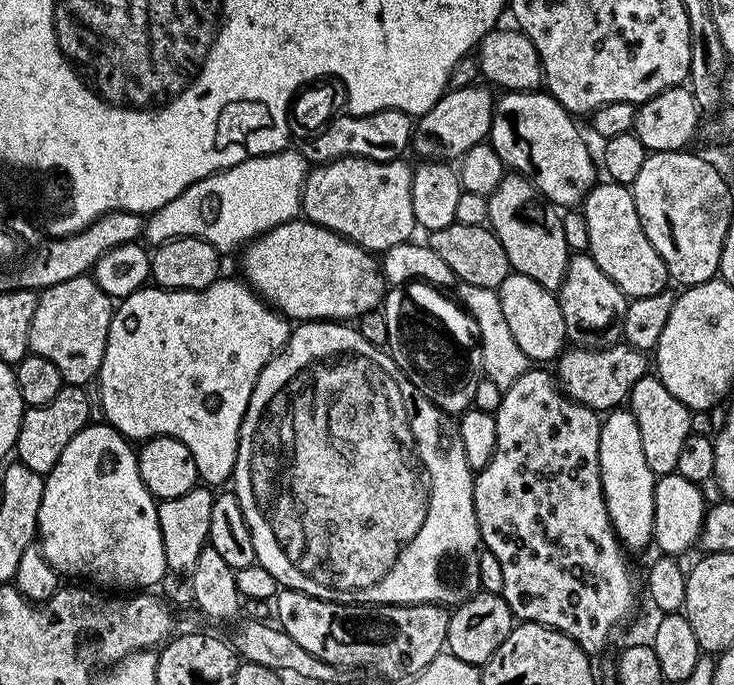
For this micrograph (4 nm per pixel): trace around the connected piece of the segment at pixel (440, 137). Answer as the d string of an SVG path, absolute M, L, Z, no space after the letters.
M480 82L471 84L469 88L454 88L445 92L428 113L419 117L414 128L411 151L425 152L425 157L439 158L444 162L455 161L463 156L470 146L483 144L489 139L493 107L493 89Z

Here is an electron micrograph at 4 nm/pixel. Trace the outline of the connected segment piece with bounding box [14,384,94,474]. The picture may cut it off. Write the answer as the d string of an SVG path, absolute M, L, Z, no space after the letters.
M65 384L58 390L58 394L54 394L54 398L50 398L50 402L37 408L25 407L14 449L15 459L19 463L30 466L30 470L41 474L54 470L54 466L58 462L58 458L62 458L62 450L66 450L70 438L74 438L74 434L87 428L90 423L88 415L91 414L92 408L94 412L94 404L93 401L92 404L88 401L88 396L84 392L87 391L83 387Z

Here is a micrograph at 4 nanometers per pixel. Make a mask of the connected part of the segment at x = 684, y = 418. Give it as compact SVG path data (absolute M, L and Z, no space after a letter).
M647 374L634 383L629 391L626 404L638 424L642 436L642 449L646 454L646 463L654 476L659 478L676 472L678 453L686 443L686 438L692 435L690 420L692 412L666 386L662 386L659 376Z

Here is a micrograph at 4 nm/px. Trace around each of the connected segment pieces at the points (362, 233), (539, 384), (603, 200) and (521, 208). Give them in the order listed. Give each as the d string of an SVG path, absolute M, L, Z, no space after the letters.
M341 156L335 160L320 162L309 171L310 182L304 182L304 192L306 193L306 203L302 206L314 206L310 208L314 214L311 223L321 224L324 228L329 228L334 232L334 226L338 222L346 222L336 208L332 210L330 206L352 206L352 226L344 236L354 244L359 244L362 248L367 248L373 254L383 254L388 249L399 244L409 243L411 231L414 230L416 219L414 218L414 208L410 198L410 186L412 185L412 168L404 165L403 159L398 160L364 160L360 156Z
M536 366L522 373L510 387L503 389L501 404L494 413L496 417L494 454L486 467L475 473L472 482L480 542L487 552L494 554L494 558L498 558L498 563L502 566L502 586L504 587L502 595L517 621L540 623L544 628L558 630L574 642L578 642L578 646L582 646L584 652L595 654L603 650L608 635L631 614L632 603L636 600L636 588L632 585L632 572L624 561L625 549L613 532L610 514L607 513L606 498L603 497L602 478L599 476L601 417L595 411L565 395L561 385L555 379L552 381L551 374L543 372L540 368L543 367Z
M615 182L597 183L584 197L582 213L588 235L587 251L593 262L611 278L620 292L629 298L646 298L669 287L666 262L662 262L650 238L646 238L646 230L642 230L631 187Z
M505 174L496 189L486 197L486 204L487 227L492 229L498 242L502 242L509 269L526 274L526 278L534 278L538 286L559 289L570 255L561 213L536 191L531 179L520 174Z

